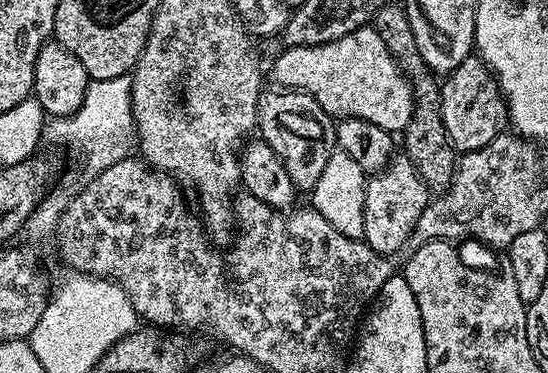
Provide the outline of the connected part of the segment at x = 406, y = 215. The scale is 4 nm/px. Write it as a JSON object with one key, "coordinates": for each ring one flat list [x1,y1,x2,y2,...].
{"coordinates":[[407,156,394,157,388,166,376,171,365,183,363,241,375,252,396,256,408,247,415,224,430,201,431,191,417,174,412,160]]}

